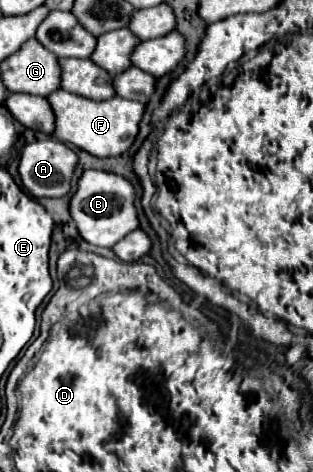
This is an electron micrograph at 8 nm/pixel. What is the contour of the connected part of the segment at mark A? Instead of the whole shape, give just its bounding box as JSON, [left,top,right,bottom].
[19,138,77,198]

